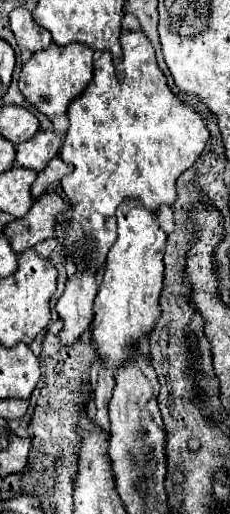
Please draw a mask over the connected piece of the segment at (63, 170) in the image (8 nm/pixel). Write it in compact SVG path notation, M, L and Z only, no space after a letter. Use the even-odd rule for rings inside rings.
M59 157L51 159L51 161L47 163L47 167L45 167L43 171L39 171L35 183L31 185L31 193L33 193L33 197L39 197L51 183L61 181L63 175L69 175L71 171L73 171L73 167L67 165L65 161L61 161Z

